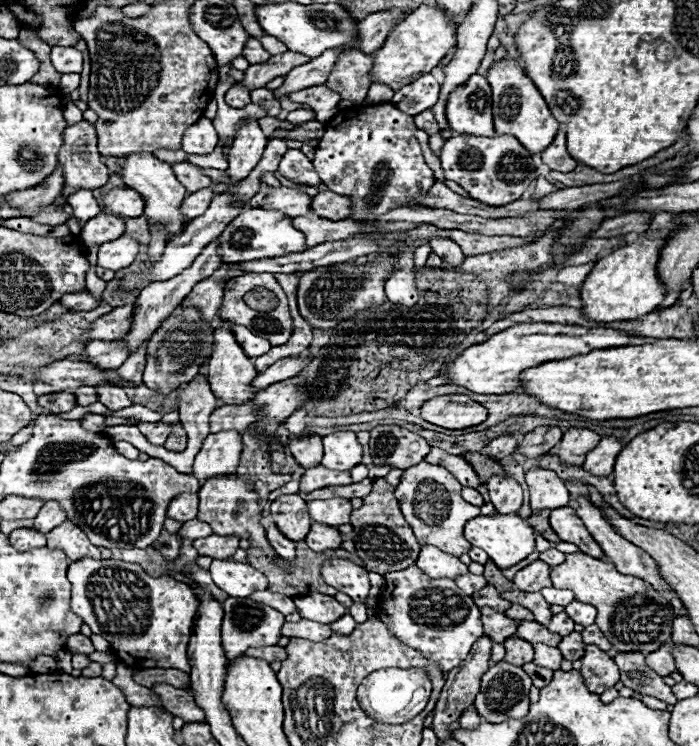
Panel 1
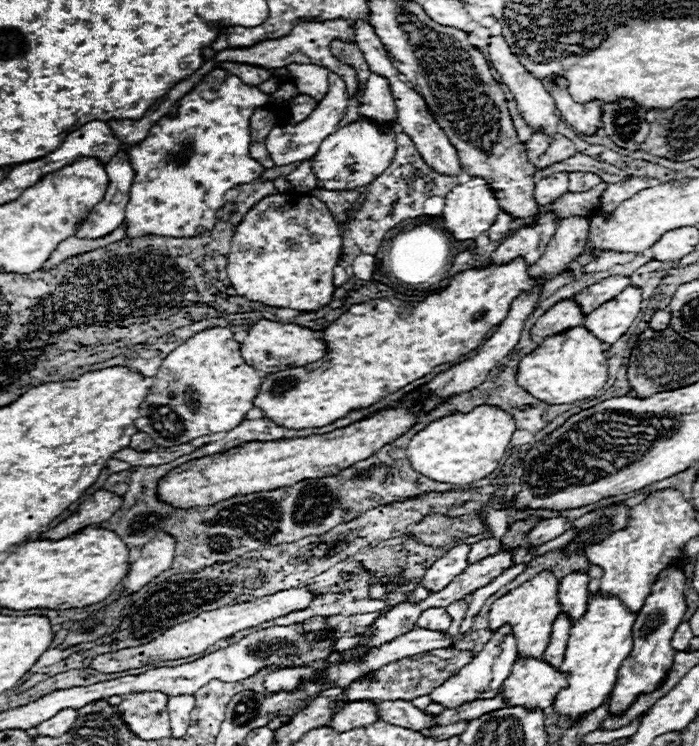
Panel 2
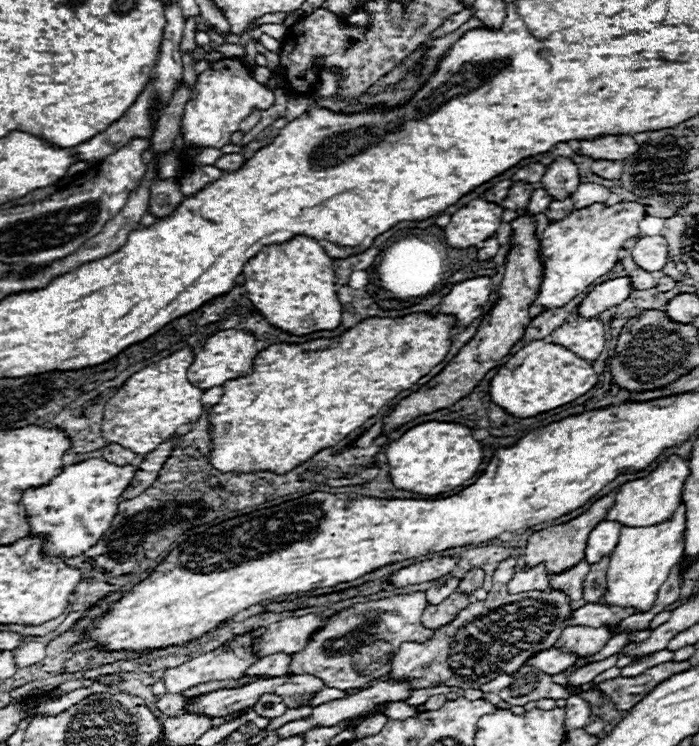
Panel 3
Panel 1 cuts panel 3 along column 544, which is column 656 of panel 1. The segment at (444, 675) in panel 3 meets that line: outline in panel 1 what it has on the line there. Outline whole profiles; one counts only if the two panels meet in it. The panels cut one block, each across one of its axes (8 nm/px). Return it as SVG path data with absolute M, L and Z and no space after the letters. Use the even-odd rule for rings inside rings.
M584 552L566 554L566 560L558 566L552 566L550 578L556 588L568 588L574 592L578 602L592 604L598 610L596 624L608 636L610 644L616 652L654 652L672 636L672 620L674 612L666 598L662 598L648 582L622 574L614 564L592 558ZM646 618L646 620L644 620ZM664 618L664 620L650 620Z

